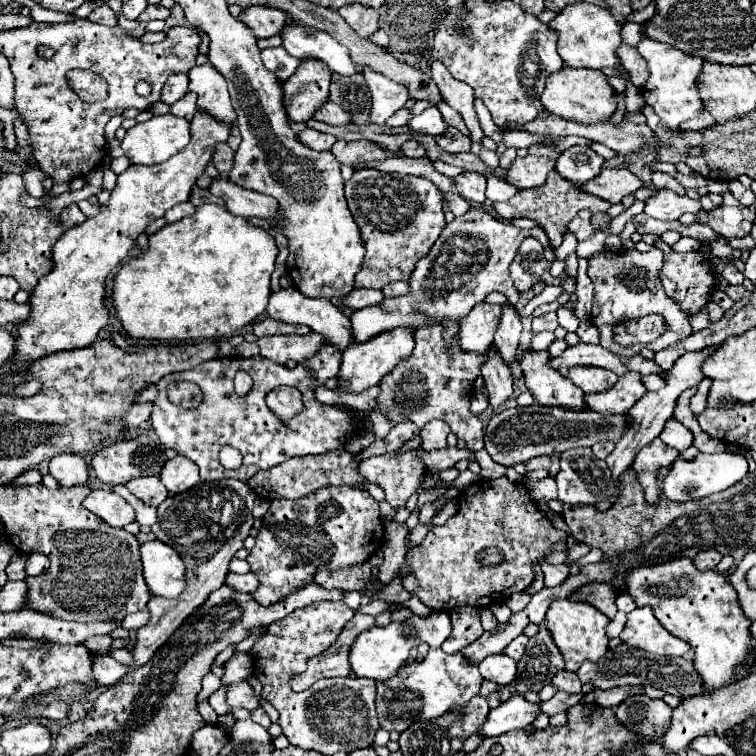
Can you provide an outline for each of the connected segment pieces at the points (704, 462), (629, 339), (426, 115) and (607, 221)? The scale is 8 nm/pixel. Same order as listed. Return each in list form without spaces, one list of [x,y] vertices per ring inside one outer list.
[[[722,452],[722,454],[698,454],[694,460],[676,460],[664,480],[664,494],[674,502],[688,502],[722,492],[736,482],[740,482],[748,472],[748,462],[742,454]]]
[[[644,316],[640,320],[628,320],[616,326],[616,340],[622,346],[630,344],[648,344],[664,332],[662,316]]]
[[[436,106],[426,108],[422,114],[412,116],[412,120],[408,122],[408,128],[416,134],[428,134],[428,136],[438,136],[440,132],[446,130],[446,124],[442,120],[442,114],[438,112]]]
[[[592,214],[592,228],[596,232],[610,232],[610,224],[612,224],[612,216],[608,214]]]

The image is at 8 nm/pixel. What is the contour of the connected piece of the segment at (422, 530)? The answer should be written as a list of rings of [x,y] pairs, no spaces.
[[[428,524],[428,526],[416,526],[414,530],[410,530],[408,532],[408,538],[406,538],[406,546],[408,548],[414,548],[414,546],[418,546],[422,540],[424,540],[424,536],[428,534],[428,530],[432,528],[432,524]]]

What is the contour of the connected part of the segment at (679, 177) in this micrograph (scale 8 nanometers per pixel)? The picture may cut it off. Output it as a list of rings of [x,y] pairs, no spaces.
[[[692,173],[690,175],[676,174],[676,180],[684,186],[685,189],[698,190],[702,186],[706,186],[708,179],[700,176],[700,174]]]

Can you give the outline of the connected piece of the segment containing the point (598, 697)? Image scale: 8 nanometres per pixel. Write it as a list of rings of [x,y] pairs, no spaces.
[[[618,686],[612,690],[592,690],[592,692],[584,694],[584,702],[596,700],[596,704],[600,708],[614,708],[630,694],[644,694],[644,686]]]

